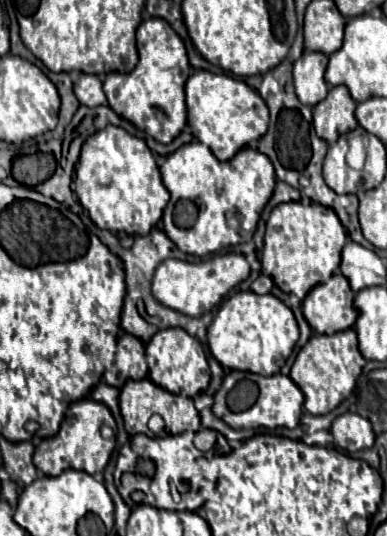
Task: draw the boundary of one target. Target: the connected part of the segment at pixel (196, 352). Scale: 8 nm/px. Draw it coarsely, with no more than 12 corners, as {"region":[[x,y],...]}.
{"region":[[182,329],[146,345],[148,377],[194,397],[210,383],[200,341]]}

